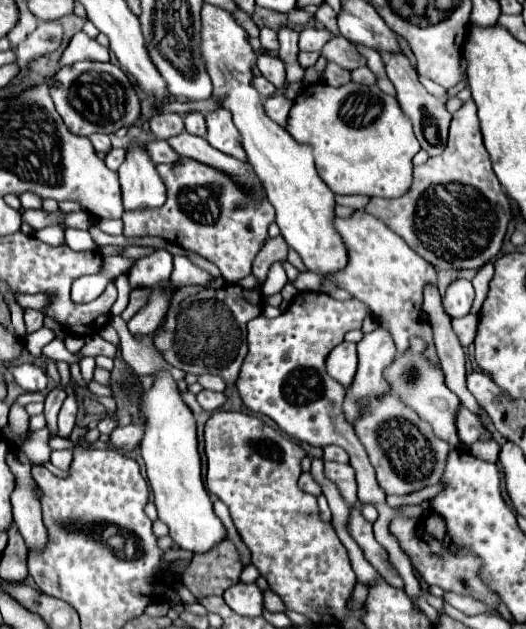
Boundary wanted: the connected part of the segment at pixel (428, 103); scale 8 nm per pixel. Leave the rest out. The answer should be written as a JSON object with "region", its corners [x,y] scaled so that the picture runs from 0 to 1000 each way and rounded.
{"region":[[[721,81],[724,94],[732,100],[732,113],[736,122],[743,126],[743,132],[755,141],[755,161],[766,170],[770,183],[778,183],[785,205],[789,205],[789,218],[800,227],[800,234],[816,243],[816,246],[838,246],[846,231],[850,231],[850,211],[854,211],[854,196],[857,196],[857,180],[846,173],[846,161],[816,151],[808,145],[808,138],[800,135],[789,107],[781,103],[778,91],[759,84],[740,84],[740,81]]]}

